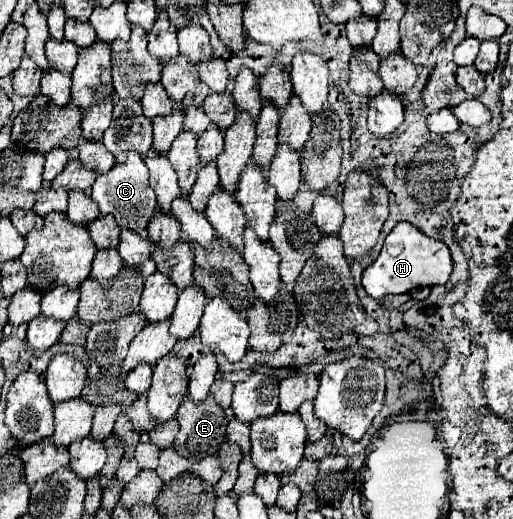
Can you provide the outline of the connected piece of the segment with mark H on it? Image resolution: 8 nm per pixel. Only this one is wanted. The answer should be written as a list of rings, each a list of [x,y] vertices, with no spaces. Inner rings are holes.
[[[397,223],[387,235],[379,257],[363,273],[363,287],[371,297],[383,297],[389,293],[409,293],[419,287],[443,285],[453,273],[453,259],[447,245],[439,239],[431,239],[413,223]]]

